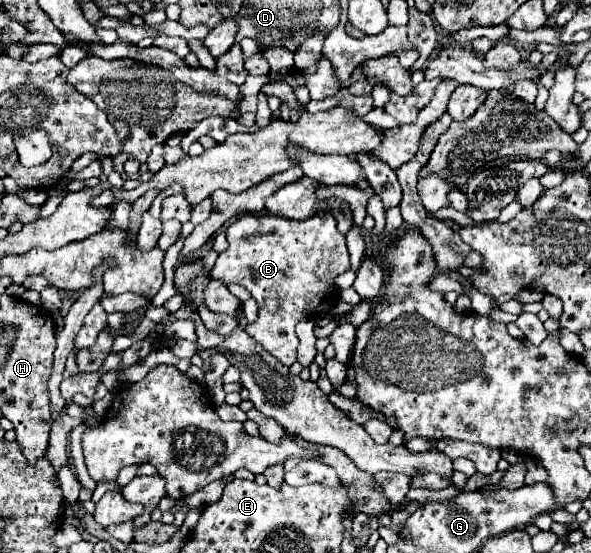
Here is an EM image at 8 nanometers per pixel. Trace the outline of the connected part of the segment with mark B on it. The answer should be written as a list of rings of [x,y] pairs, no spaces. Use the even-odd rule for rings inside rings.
[[[331,214],[311,216],[307,220],[289,220],[281,216],[243,216],[227,228],[227,242],[229,248],[217,258],[211,276],[225,284],[241,284],[251,292],[259,306],[259,318],[257,322],[247,326],[247,334],[253,336],[281,364],[291,366],[295,362],[295,352],[299,344],[295,336],[297,322],[301,318],[327,314],[335,306],[339,296],[339,288],[333,282],[335,276],[351,268],[345,236],[337,230],[337,220]]]

